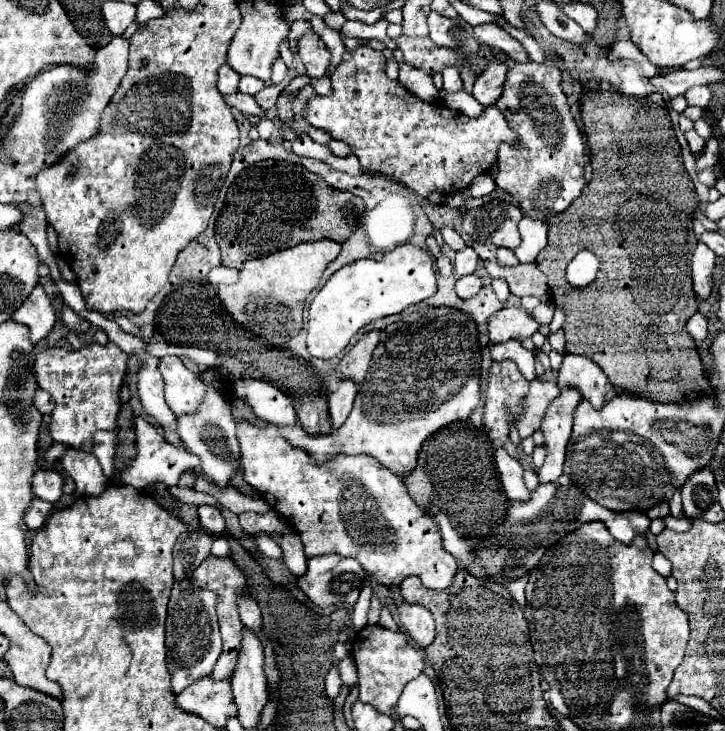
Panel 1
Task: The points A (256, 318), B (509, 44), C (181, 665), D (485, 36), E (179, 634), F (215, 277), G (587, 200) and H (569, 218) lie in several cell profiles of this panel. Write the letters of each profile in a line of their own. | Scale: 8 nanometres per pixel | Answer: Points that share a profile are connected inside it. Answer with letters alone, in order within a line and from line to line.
A
B D
C E
F
G H

